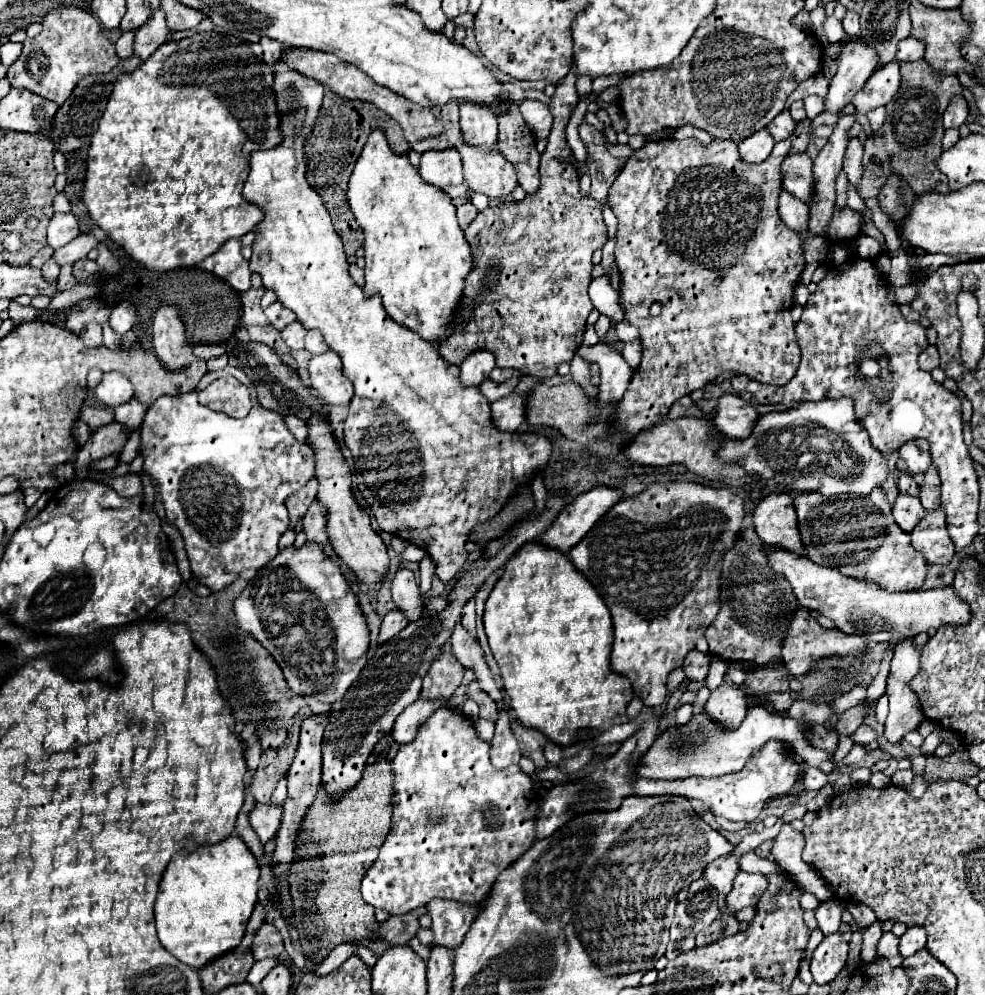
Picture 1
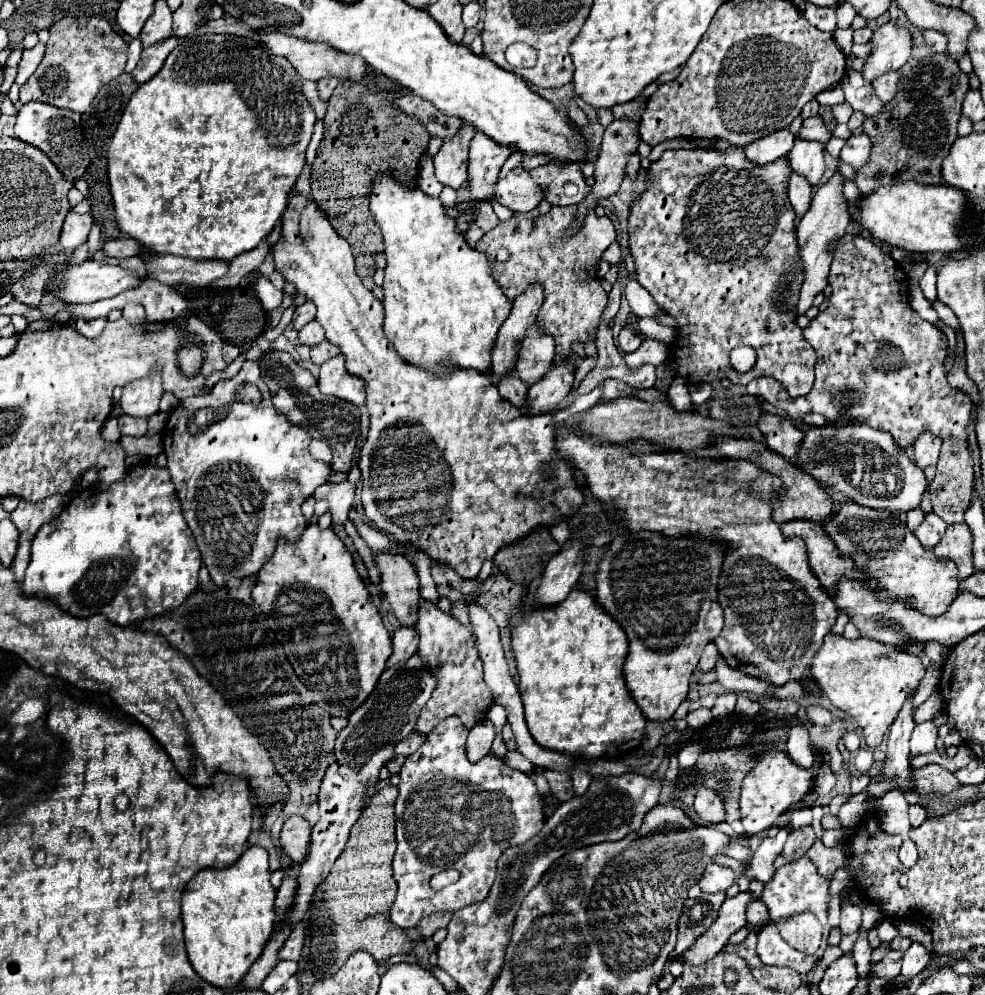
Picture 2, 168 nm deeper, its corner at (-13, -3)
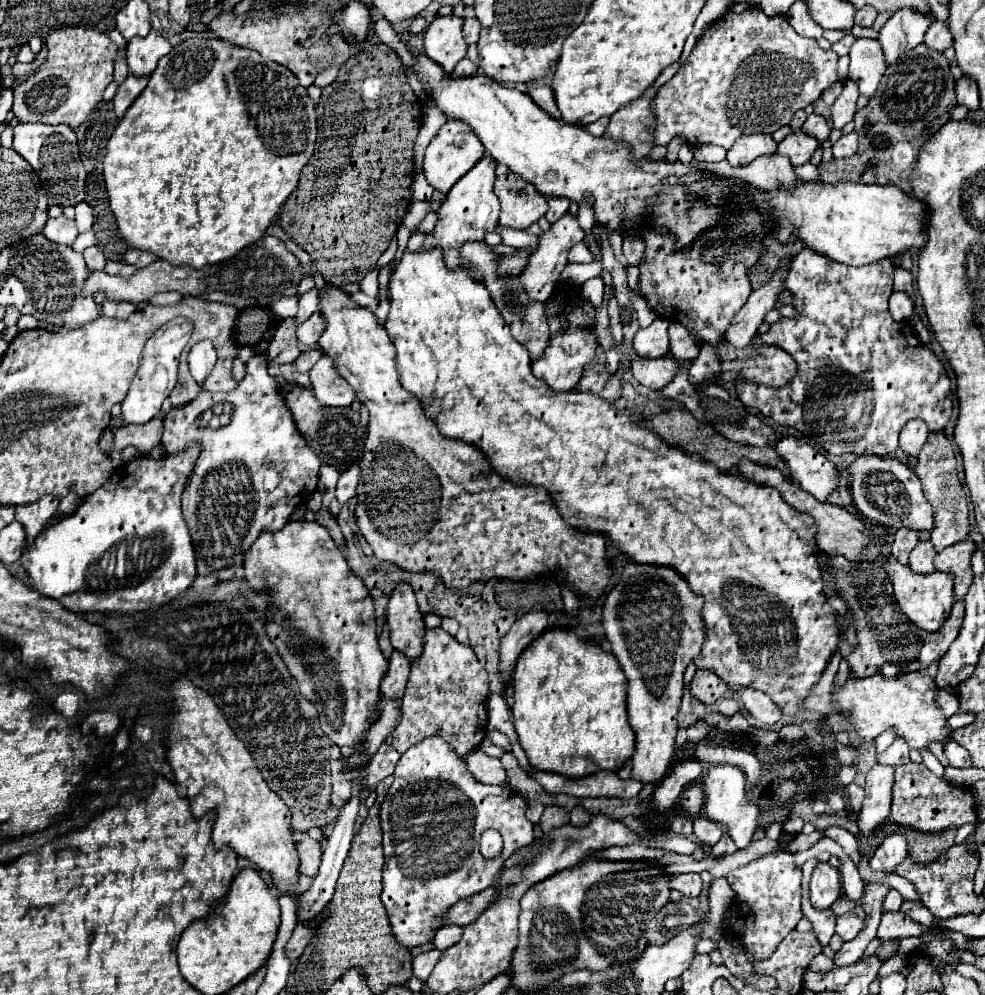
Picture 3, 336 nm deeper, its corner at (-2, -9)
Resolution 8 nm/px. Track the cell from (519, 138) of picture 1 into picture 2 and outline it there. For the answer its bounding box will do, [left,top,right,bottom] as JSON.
[530,162,592,206]

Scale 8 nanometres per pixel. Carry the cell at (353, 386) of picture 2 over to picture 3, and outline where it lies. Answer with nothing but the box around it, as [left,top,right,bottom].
[309,356,355,406]

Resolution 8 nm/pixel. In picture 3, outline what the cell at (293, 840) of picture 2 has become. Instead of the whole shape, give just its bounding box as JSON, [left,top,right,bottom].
[293,832,323,876]

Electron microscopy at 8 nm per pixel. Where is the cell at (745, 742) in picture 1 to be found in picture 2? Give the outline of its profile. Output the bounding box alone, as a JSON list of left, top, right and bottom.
[694,772,724,822]

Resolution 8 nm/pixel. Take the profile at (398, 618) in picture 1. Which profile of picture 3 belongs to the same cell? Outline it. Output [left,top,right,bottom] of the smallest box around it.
[381,652,409,704]

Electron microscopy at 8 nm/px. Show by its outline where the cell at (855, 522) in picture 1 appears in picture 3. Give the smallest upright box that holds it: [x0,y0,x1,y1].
[875,558,955,632]

